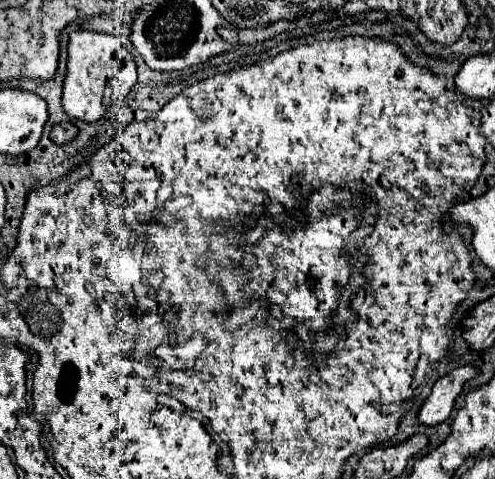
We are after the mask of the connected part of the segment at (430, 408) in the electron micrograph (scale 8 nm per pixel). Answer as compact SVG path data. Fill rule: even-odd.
M459 367L455 371L451 371L447 377L441 377L435 385L431 395L425 399L425 403L421 405L419 413L417 413L417 421L421 425L437 425L443 423L451 411L453 411L453 403L457 399L457 395L463 389L463 383L477 377L477 369L475 367Z

